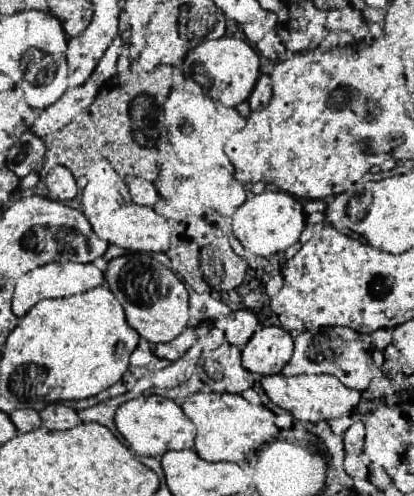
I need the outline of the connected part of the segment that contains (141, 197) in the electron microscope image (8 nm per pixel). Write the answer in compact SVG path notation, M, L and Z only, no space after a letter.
M132 177L128 181L128 189L130 189L130 197L134 203L138 205L146 205L146 207L152 207L156 201L158 201L158 195L156 195L156 189L150 181L146 181L144 177Z

